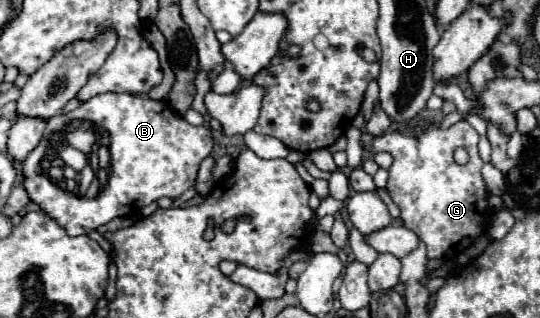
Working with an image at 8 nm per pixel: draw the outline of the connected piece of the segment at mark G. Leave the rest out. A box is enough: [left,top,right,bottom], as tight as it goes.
[360,120,490,260]

